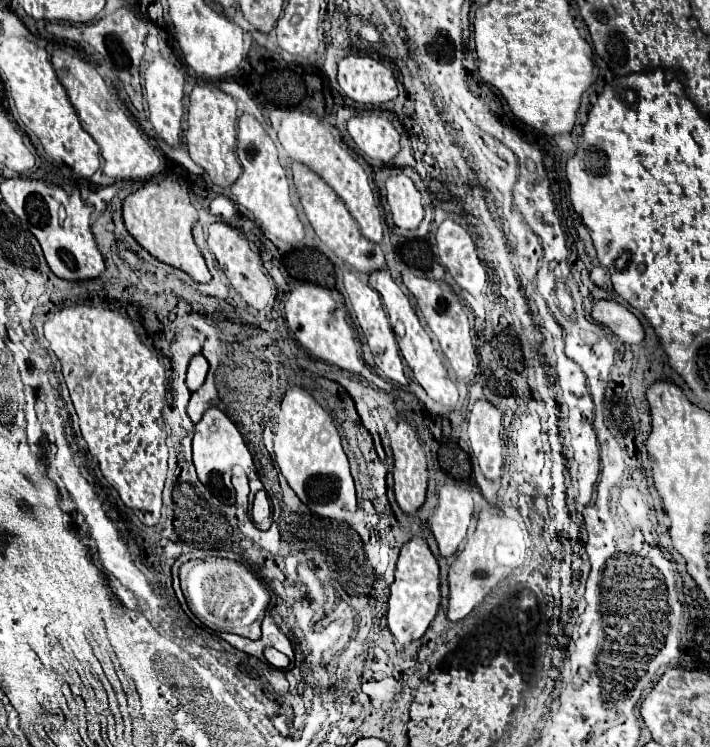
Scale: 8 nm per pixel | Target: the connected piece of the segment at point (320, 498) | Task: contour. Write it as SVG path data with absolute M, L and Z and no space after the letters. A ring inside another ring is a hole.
M292 386L282 398L280 412L276 416L274 452L280 472L288 480L290 488L312 512L344 522L350 522L356 516L356 490L340 434L330 414L300 386Z

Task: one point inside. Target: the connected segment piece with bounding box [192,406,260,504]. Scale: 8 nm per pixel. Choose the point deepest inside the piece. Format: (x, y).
(217, 445)

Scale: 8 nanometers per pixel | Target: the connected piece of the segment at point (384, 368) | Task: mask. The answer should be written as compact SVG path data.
M350 270L344 272L344 288L346 288L346 292L348 292L348 296L350 296L350 302L352 302L352 308L349 304L346 304L350 317L355 326L360 324L360 328L362 328L366 340L368 340L368 346L370 346L370 350L372 350L372 356L374 356L374 362L376 362L380 374L382 374L386 380L390 380L392 384L400 384L400 386L406 388L408 380L406 380L406 376L404 376L400 350L398 350L398 344L396 344L396 338L394 338L394 330L392 330L390 320L388 320L388 316L386 316L386 312L384 312L384 306L382 306L382 300L380 300L380 296L378 296L378 292L372 290L366 282L360 280L358 274L354 274L354 272L350 272Z

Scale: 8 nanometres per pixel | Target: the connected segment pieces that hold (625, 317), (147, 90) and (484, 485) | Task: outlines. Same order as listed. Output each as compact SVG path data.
M598 300L592 308L592 318L598 324L608 326L626 344L640 344L644 340L644 330L638 318L618 302Z
M158 56L150 62L150 66L144 72L144 94L148 102L150 122L156 130L156 134L170 146L176 146L180 142L182 132L182 98L184 98L184 74L166 58Z
M486 398L474 402L474 406L470 410L470 418L468 418L467 435L469 440L464 443L462 449L470 454L472 476L474 475L476 485L485 499L492 504L496 504L497 501L497 493L501 486L500 474L502 474L502 466L504 466L502 430L504 430L504 424L502 424L500 410L496 406L492 406Z

